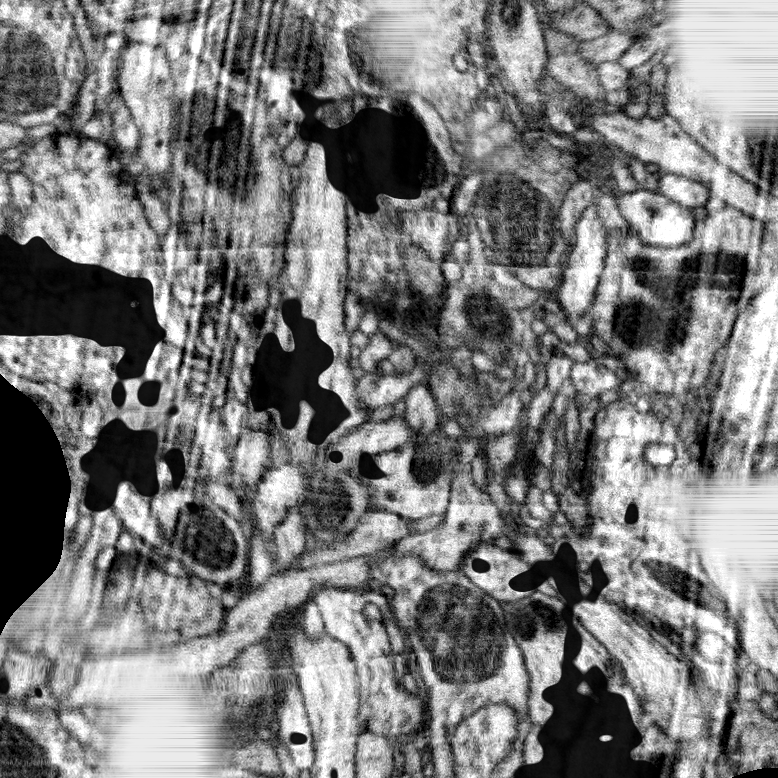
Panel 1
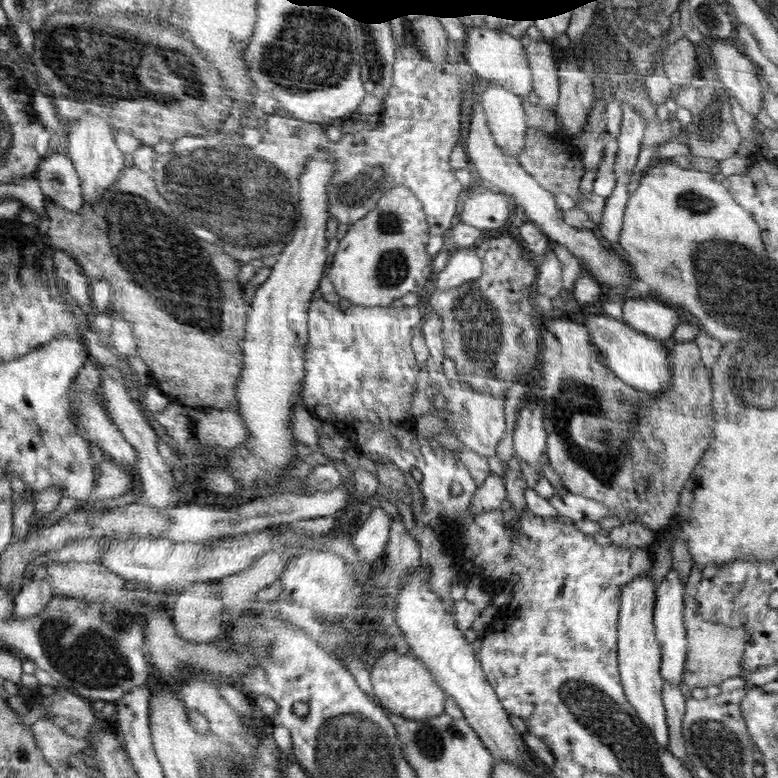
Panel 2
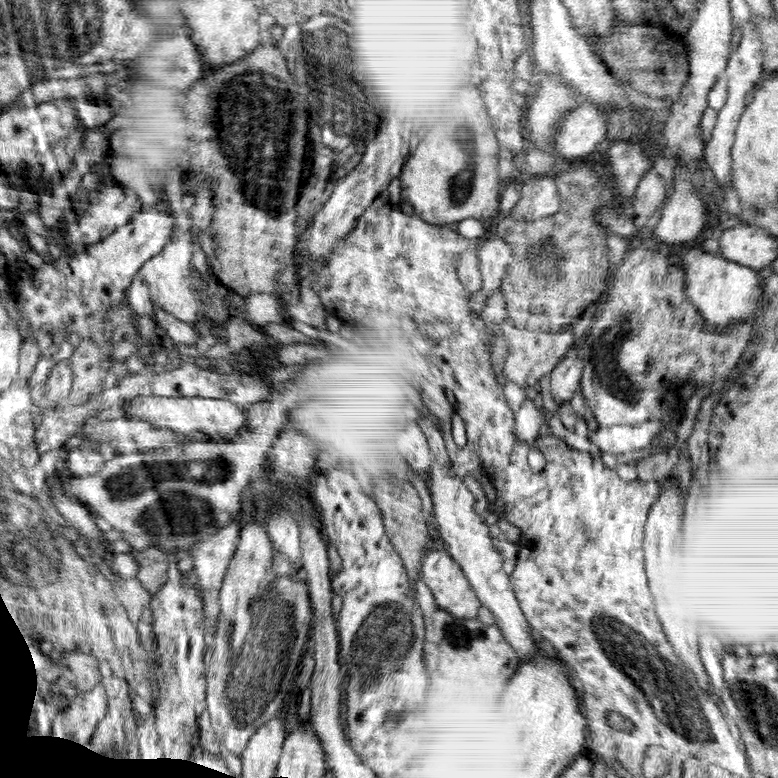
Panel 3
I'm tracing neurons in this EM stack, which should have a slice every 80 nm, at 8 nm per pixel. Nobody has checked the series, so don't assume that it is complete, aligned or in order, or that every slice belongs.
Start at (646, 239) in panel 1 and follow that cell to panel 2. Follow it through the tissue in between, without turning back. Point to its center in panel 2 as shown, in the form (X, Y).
(637, 360)

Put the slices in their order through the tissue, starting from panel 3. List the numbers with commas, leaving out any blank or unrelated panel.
3, 2, 1

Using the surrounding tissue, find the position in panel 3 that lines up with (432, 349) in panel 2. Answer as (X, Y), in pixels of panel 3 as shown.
(484, 282)

